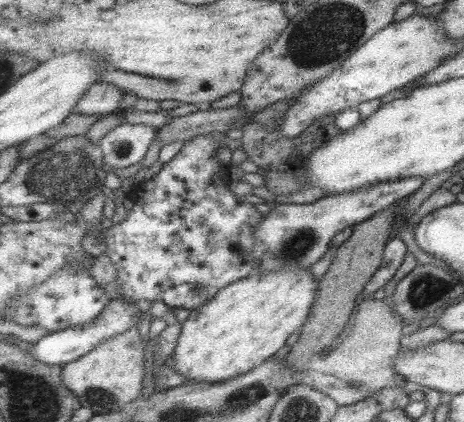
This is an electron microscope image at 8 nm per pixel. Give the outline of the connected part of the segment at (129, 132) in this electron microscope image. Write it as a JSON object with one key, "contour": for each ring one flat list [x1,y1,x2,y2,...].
{"contour":[[122,122,100,138,98,145,102,149,102,171,106,173,100,192,104,191,108,173,113,172,114,168,123,169,142,163,154,133,157,130,150,125]]}

